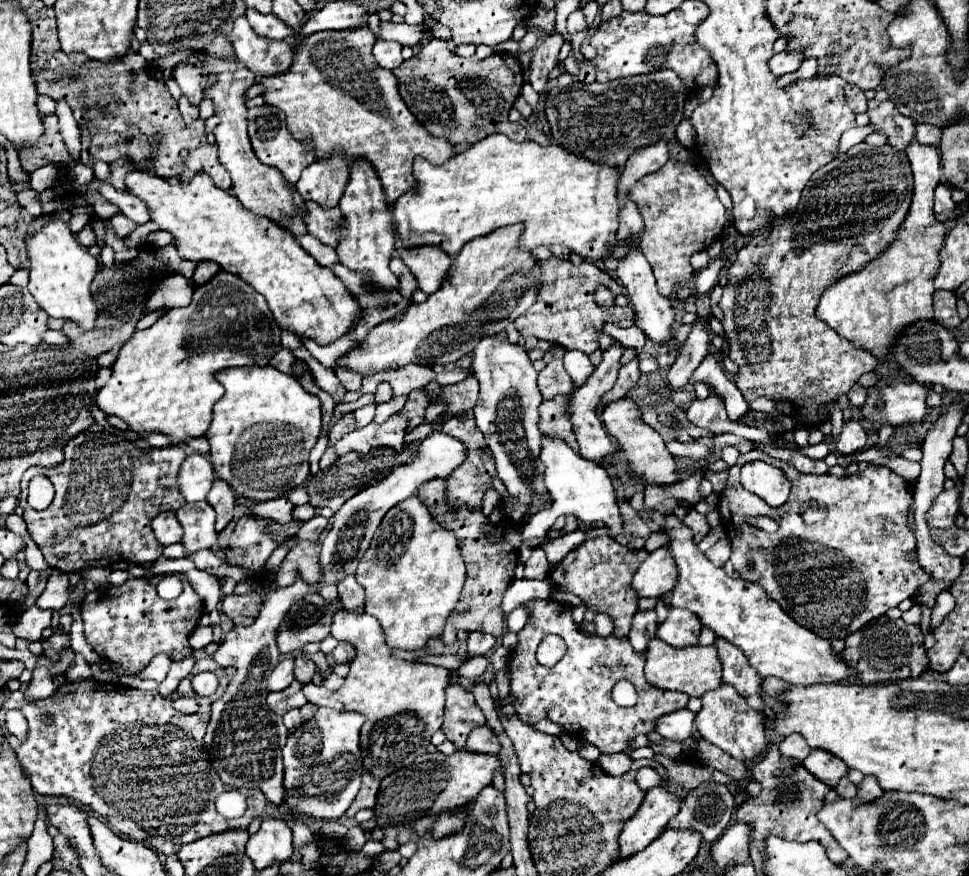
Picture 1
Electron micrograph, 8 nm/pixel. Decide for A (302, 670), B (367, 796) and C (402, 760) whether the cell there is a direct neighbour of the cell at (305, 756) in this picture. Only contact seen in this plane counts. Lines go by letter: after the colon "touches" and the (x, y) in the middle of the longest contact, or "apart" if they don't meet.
A: apart
B: touches (357, 792)
C: touches (360, 728)

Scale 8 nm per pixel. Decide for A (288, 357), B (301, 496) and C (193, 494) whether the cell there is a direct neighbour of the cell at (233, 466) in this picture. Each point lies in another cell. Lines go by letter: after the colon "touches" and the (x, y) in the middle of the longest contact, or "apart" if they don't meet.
A: touches (280, 370)
B: touches (293, 488)
C: touches (212, 465)

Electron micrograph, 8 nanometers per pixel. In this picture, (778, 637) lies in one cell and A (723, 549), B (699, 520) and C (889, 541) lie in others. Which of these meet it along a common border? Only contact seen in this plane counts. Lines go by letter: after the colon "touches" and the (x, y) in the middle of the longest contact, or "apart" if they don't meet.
A: touches (712, 562)
B: touches (691, 530)
C: touches (783, 609)

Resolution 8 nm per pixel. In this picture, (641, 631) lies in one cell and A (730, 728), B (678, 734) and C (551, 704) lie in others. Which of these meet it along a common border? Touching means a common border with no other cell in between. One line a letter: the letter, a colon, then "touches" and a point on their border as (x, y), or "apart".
A: apart
B: apart
C: touches (632, 646)

